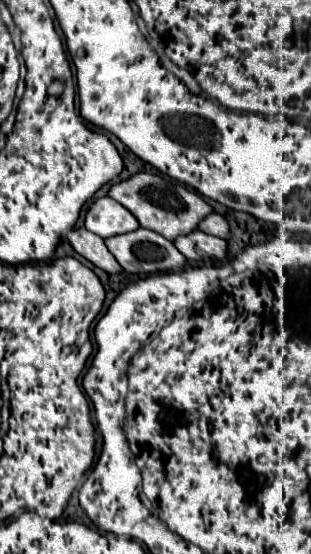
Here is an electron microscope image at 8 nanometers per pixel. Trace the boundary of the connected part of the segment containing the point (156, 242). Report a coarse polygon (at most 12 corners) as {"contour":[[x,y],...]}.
{"contour":[[146,228],[106,238],[128,274],[170,272],[186,262]]}

